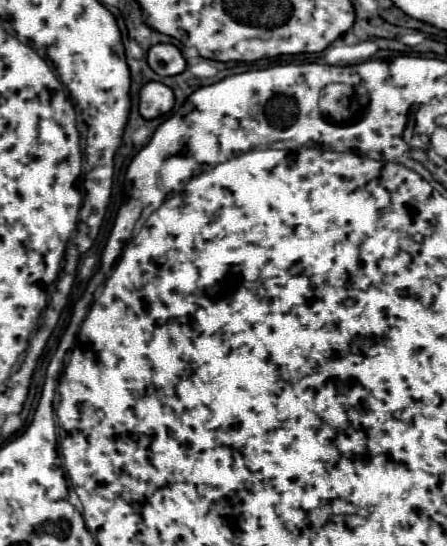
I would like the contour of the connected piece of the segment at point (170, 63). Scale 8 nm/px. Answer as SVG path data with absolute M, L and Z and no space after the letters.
M158 43L158 45L150 47L146 53L146 59L148 59L148 65L152 67L152 71L156 71L162 77L178 75L186 69L186 61L184 61L182 53L178 51L178 47L170 45L170 43Z

